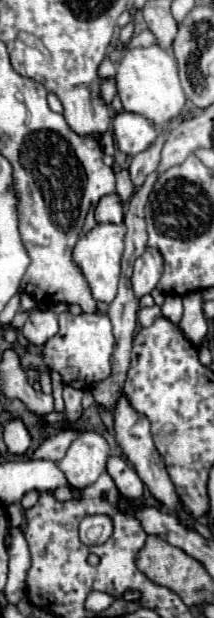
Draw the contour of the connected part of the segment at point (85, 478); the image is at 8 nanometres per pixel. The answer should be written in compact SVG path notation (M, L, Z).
M89 430L71 444L65 458L59 462L59 468L63 470L67 482L79 490L91 486L105 472L107 458L107 440L101 434Z

